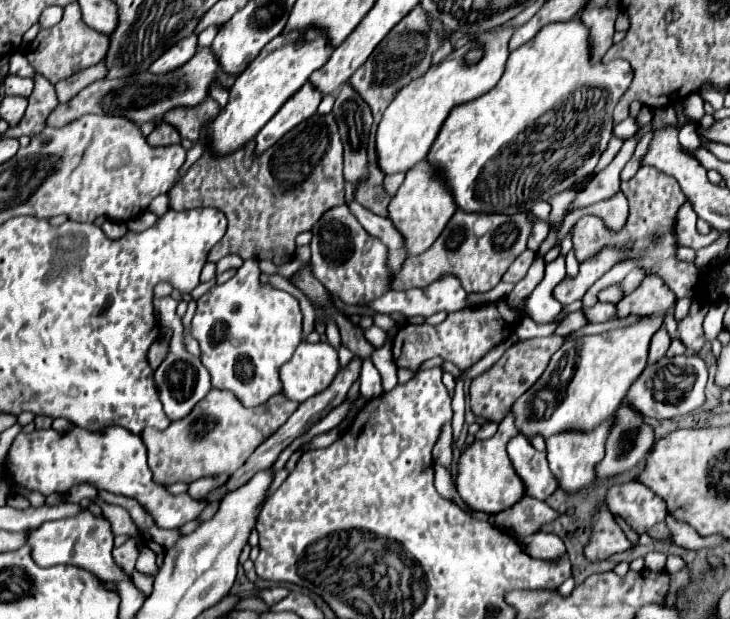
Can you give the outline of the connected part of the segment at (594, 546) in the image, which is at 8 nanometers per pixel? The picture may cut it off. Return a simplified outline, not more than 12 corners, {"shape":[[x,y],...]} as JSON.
{"shape":[[601,508],[593,520],[593,536],[585,556],[601,560],[631,544]]}

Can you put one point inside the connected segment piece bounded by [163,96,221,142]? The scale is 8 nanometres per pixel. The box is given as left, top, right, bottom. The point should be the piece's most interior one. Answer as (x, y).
(188, 121)

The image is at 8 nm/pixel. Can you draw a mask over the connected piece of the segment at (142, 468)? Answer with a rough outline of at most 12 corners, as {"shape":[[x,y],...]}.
{"shape":[[33,430],[7,472],[43,496],[77,484],[139,500],[161,528],[205,500],[151,480],[137,434]]}

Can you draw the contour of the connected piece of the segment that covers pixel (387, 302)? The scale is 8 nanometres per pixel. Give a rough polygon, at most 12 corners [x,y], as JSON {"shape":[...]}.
{"shape":[[453,274],[425,290],[389,290],[375,299],[377,312],[431,316],[467,306]]}

